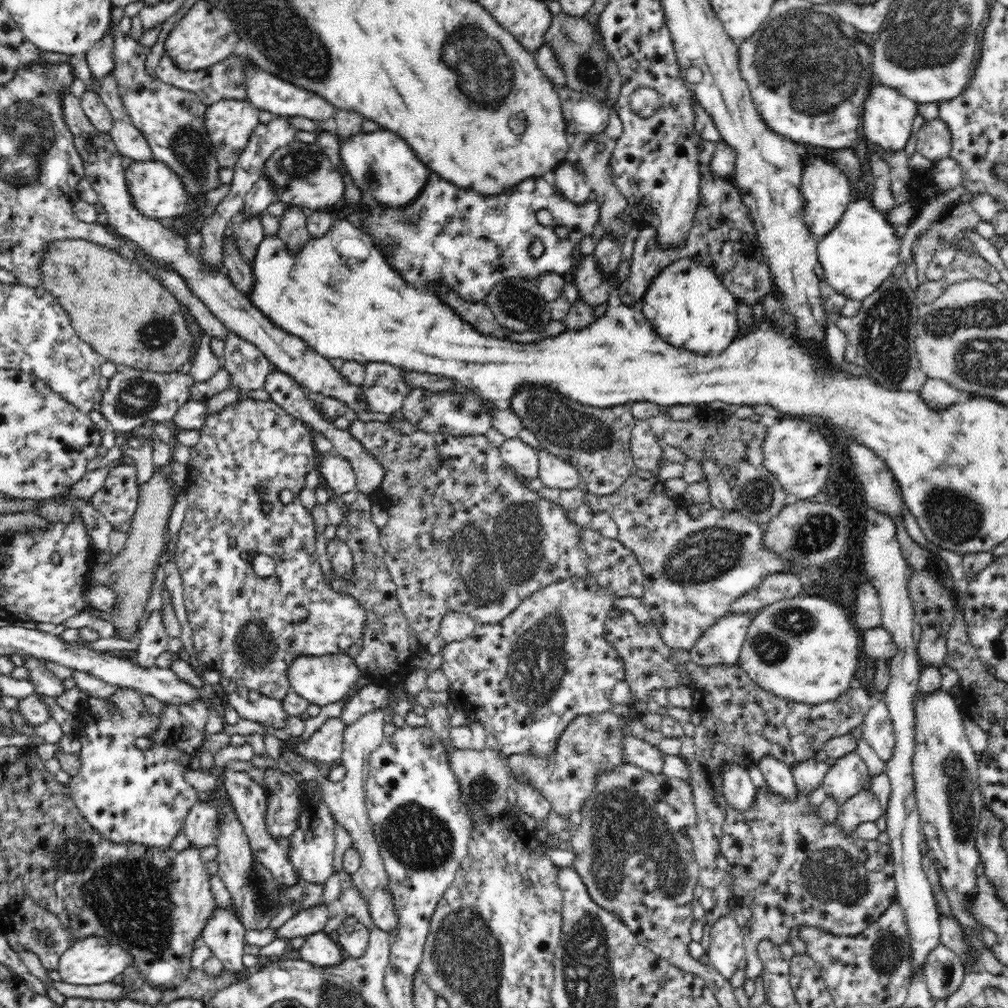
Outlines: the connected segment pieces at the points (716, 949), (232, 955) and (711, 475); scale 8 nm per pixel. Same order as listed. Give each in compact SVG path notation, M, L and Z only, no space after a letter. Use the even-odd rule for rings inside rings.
M732 915L719 918L710 927L709 938L712 942L707 951L709 964L719 972L720 978L724 978L728 982L738 970L738 963L745 958L745 935L746 931L738 926Z
M216 907L212 916L208 918L206 924L204 924L201 930L200 943L206 945L212 954L222 962L225 970L230 972L242 972L244 970L244 964L242 963L242 956L244 956L244 925L236 919L234 911Z
M704 458L700 465L703 472L703 480L709 489L712 506L723 508L724 510L734 509L733 494L720 467L711 458Z

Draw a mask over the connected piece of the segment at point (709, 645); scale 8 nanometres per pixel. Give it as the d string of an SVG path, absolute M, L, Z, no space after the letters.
M729 612L724 615L689 650L691 661L700 666L737 664L754 618L756 613Z

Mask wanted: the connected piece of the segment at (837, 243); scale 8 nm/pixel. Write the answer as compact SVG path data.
M852 201L842 219L828 234L818 240L817 259L824 269L828 285L852 300L864 300L892 275L900 262L900 239L894 226L886 220L872 201Z

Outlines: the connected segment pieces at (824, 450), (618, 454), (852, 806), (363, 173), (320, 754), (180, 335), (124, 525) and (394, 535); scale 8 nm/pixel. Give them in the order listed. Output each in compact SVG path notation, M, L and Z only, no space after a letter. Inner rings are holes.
M782 420L782 422L772 423L766 426L761 449L763 450L763 465L776 477L787 494L794 494L798 499L810 500L824 491L824 484L830 474L832 450L830 450L830 444L824 440L824 436L818 432L818 428L812 428L804 420Z
M522 384L522 386L521 390L514 392L504 404L510 406L512 413L520 419L522 428L530 430L543 449L562 460L568 461L570 465L574 465L578 469L588 493L598 496L612 494L620 488L622 482L634 474L634 459L629 440L637 418L634 418L630 412L630 403L604 408L582 406L579 402L565 397L555 390L548 389L547 386L540 386L539 384Z
M871 788L860 790L852 798L848 798L839 805L839 813L836 823L842 827L844 834L853 834L854 828L863 822L875 822L884 816L878 797L871 791Z
M391 130L360 131L348 139L340 137L338 142L340 161L350 173L354 185L364 192L370 192L377 202L390 207L407 206L418 198L424 182L428 180L428 168L420 162L406 141Z
M328 719L308 739L297 741L296 737L289 737L280 745L280 752L292 750L317 767L326 765L331 770L341 760L344 730L341 719Z
M86 240L56 241L43 256L41 279L45 289L56 297L69 315L79 338L106 361L119 367L130 366L158 373L183 372L189 367L189 360L197 350L196 340L186 325L181 304L168 294L158 279L140 269L132 257Z
M123 460L112 468L103 488L97 490L89 500L96 510L102 512L111 526L127 533L136 512L138 486L135 465Z
M350 417L346 430L352 435L352 438L360 442L364 451L378 461L380 468L384 469L384 476L382 476L380 484L370 494L373 500L378 498L379 505L385 508L388 515L386 525L379 528L380 544L384 547L384 560L390 577L396 584L402 611L423 648L426 648L433 638L439 634L440 624L442 624L445 614L462 612L478 624L489 623L494 625L507 618L519 606L520 602L530 598L538 590L566 580L566 578L582 578L588 575L588 560L583 543L584 527L575 523L573 517L568 515L568 510L565 510L562 505L545 499L540 496L539 492L530 490L524 485L519 479L520 476L504 462L500 449L492 446L486 435L452 436L446 433L424 432L405 418L392 422L364 422L358 418Z

